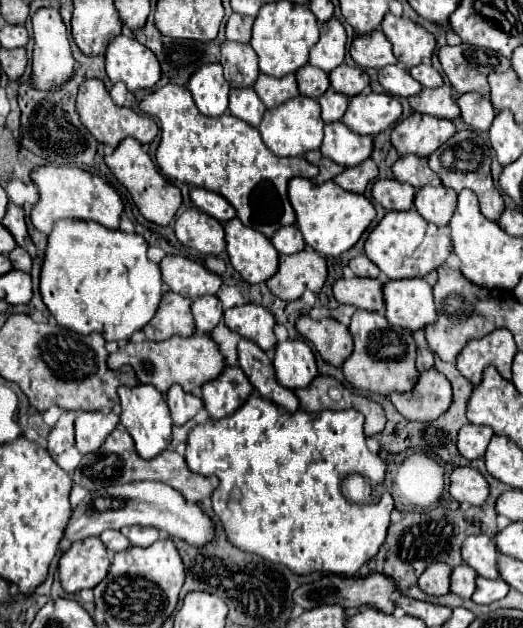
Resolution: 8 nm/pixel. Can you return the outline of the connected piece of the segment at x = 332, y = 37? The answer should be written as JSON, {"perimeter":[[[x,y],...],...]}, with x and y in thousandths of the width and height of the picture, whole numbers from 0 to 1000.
{"perimeter":[[[644,29],[625,32],[621,38],[614,38],[610,67],[595,76],[591,102],[606,105],[629,118],[633,111],[641,111],[644,105],[656,102],[660,70],[663,70],[663,54],[660,54],[656,38]]]}

